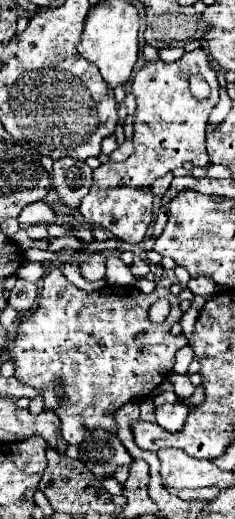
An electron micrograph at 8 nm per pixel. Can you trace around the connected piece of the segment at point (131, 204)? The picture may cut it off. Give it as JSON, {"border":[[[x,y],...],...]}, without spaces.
{"border":[[[195,49],[185,53],[175,63],[149,63],[137,71],[131,93],[137,99],[135,111],[135,133],[133,133],[133,155],[123,163],[107,161],[93,171],[91,191],[81,199],[79,211],[87,223],[111,231],[117,239],[125,243],[141,243],[151,221],[153,221],[153,193],[151,185],[157,177],[181,167],[183,163],[193,163],[195,167],[207,167],[209,157],[205,151],[205,127],[211,109],[217,105],[217,89],[205,101],[197,101],[189,91],[189,75],[203,75],[203,57],[209,57],[205,49]]]}

